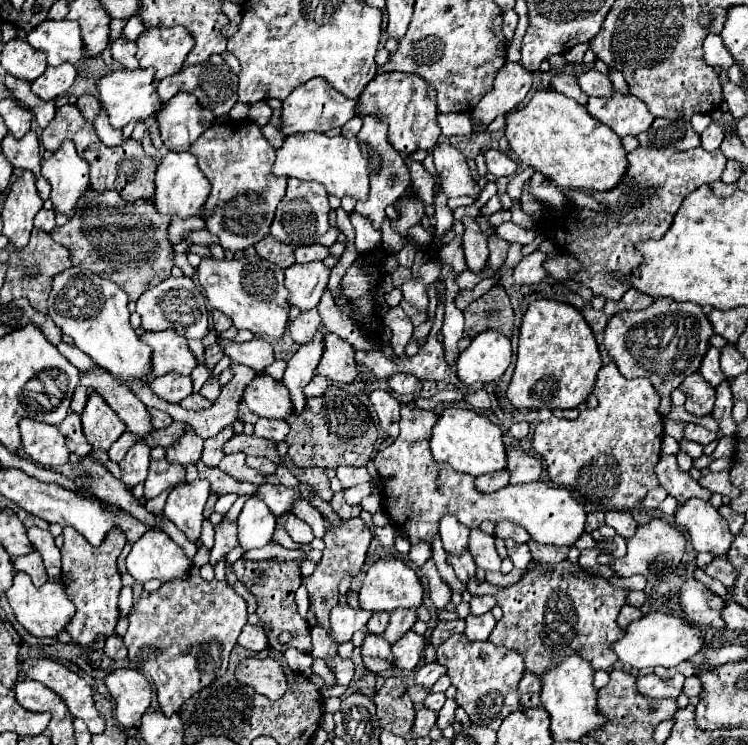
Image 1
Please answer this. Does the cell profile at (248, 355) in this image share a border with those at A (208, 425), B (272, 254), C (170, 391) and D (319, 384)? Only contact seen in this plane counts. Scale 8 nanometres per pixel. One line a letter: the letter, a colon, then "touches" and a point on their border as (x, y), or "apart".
A: touches (246, 366)
B: apart
C: apart
D: apart

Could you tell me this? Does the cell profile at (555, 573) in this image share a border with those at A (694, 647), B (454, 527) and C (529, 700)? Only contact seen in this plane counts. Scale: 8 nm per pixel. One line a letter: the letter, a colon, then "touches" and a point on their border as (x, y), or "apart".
A: touches (615, 642)
B: apart
C: touches (534, 673)

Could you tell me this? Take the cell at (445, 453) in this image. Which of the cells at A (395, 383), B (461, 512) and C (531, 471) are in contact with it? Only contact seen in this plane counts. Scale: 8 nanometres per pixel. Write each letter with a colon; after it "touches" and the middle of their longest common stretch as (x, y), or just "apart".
A: apart
B: touches (441, 462)
C: touches (506, 458)

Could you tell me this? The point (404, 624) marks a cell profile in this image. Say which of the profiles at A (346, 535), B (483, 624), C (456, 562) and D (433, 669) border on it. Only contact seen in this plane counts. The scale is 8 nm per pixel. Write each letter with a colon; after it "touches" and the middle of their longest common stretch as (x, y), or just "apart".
A: apart
B: apart
C: apart
D: apart

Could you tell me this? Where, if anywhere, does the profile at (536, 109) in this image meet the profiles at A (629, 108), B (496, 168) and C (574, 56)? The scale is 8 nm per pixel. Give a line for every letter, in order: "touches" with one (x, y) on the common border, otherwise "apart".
A: touches (602, 122)
B: touches (515, 158)
C: apart

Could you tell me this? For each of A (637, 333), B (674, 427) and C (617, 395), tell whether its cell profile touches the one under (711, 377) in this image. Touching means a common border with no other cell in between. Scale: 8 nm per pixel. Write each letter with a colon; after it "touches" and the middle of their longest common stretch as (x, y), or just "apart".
A: touches (703, 358)
B: apart
C: apart

